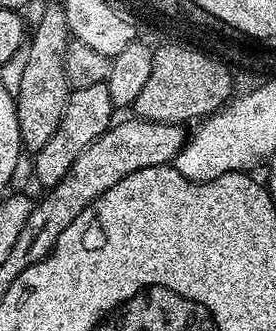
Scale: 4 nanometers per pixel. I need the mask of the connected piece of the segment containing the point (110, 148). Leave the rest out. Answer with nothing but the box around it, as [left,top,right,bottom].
[85,117,187,190]

